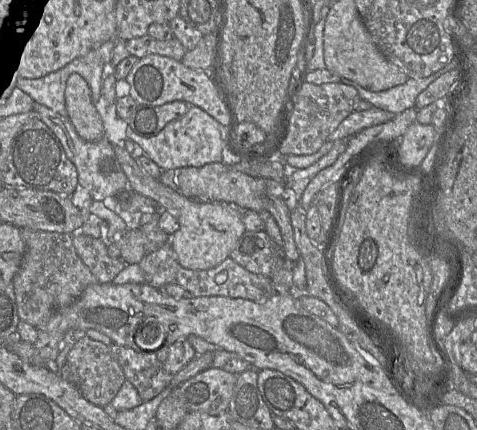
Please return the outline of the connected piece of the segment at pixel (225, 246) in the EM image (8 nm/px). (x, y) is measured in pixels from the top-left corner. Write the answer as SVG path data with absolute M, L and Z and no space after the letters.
M114 146L114 153L129 181L130 189L153 199L159 207L164 208L177 219L179 228L170 235L170 243L182 267L206 270L219 265L230 256L237 241L246 231L238 207L228 203L191 200L145 173L123 146Z

